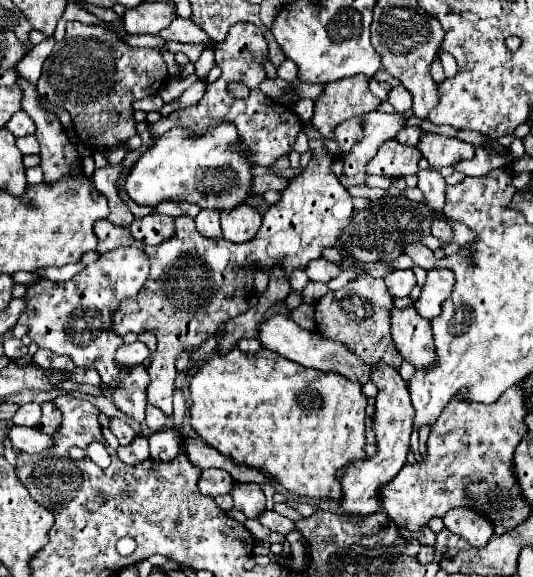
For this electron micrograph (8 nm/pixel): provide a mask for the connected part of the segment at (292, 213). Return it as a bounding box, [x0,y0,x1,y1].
[94,149,370,417]

